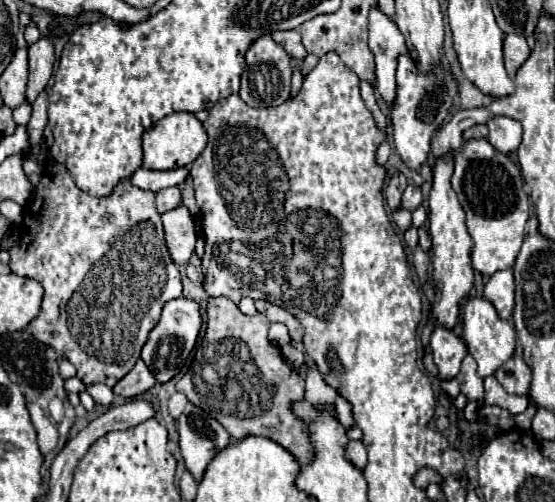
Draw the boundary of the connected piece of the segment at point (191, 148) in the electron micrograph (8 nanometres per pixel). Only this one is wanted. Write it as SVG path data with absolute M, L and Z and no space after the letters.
M187 112L169 114L167 118L155 122L155 126L143 134L143 168L173 170L179 166L187 166L203 152L205 144L207 144L207 132L203 128L203 122L199 122L195 114Z

